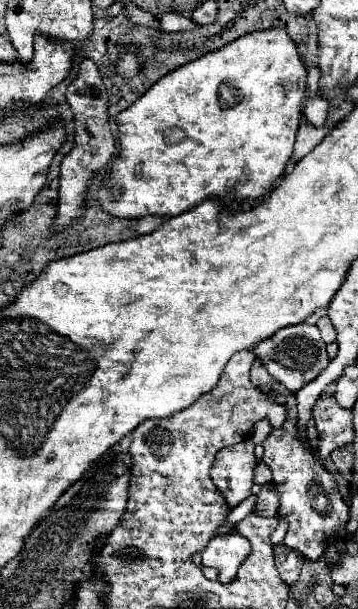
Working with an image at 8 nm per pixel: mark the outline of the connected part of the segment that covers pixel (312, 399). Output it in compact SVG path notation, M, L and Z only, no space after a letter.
M314 379L310 381L306 387L302 387L296 393L296 401L298 401L298 417L310 419L312 413L312 405L316 403L318 395L322 395L324 391L328 391L330 385L326 385L326 379Z

